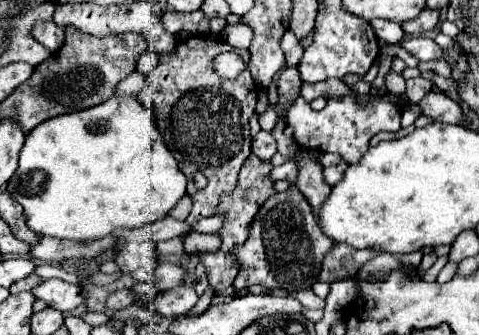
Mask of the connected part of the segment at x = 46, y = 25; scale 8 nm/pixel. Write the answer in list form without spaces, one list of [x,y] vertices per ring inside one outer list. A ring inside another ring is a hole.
[[[54,20],[52,22],[36,22],[36,26],[32,28],[32,36],[42,46],[46,46],[50,52],[56,52],[64,44],[64,26],[58,26]]]

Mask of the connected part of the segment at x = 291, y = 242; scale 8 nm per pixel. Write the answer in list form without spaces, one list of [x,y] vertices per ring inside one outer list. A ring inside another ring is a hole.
[[[292,184],[286,192],[266,200],[250,224],[248,240],[242,246],[236,246],[234,254],[244,284],[262,284],[276,296],[282,296],[282,292],[304,290],[318,282],[322,258],[332,250],[332,246],[334,242],[318,228],[306,196]]]

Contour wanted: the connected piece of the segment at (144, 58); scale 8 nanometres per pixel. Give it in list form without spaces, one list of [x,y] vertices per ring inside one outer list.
[[[146,52],[146,54],[142,54],[142,56],[138,58],[138,64],[136,64],[136,72],[148,74],[148,72],[150,72],[150,70],[156,66],[156,62],[158,62],[156,54],[150,54],[150,52]]]

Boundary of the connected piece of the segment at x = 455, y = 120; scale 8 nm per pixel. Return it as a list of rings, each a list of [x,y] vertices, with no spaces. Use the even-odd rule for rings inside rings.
[[[442,92],[426,94],[420,102],[420,108],[424,116],[430,116],[432,120],[444,122],[444,124],[460,124],[460,118],[462,118],[460,104]]]

